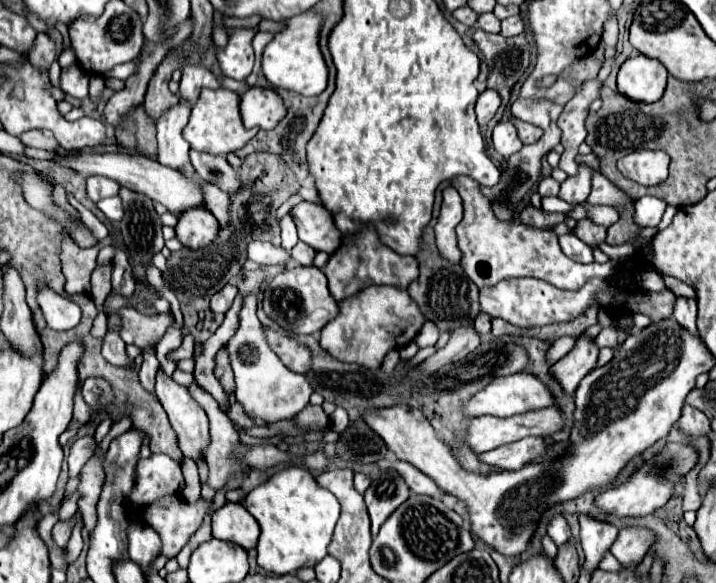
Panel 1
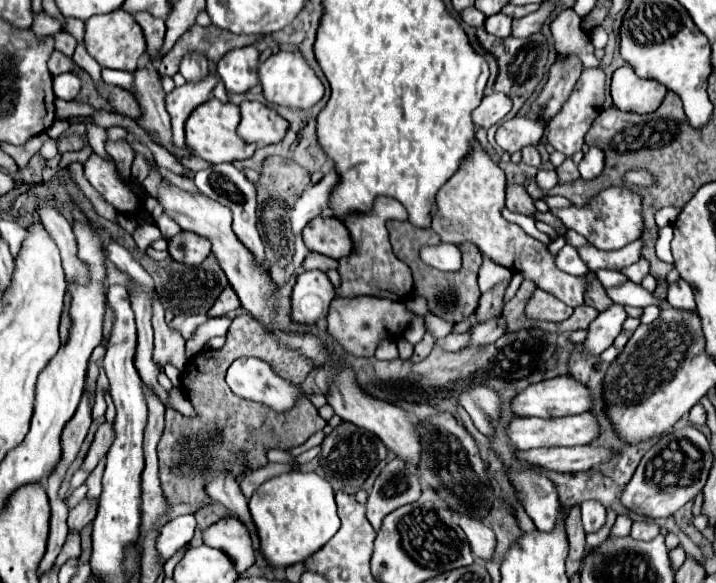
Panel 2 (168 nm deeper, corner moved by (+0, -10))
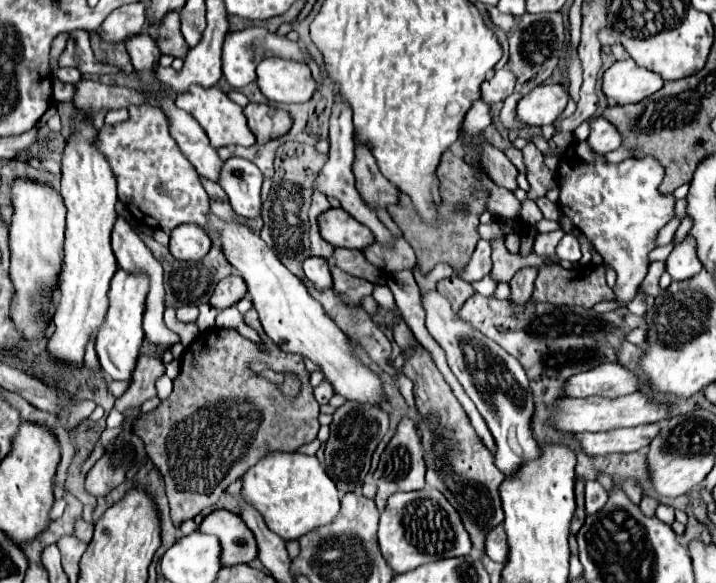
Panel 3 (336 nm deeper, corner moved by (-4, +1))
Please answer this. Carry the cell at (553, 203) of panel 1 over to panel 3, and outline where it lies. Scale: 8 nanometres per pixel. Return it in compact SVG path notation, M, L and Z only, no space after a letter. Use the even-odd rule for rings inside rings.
M585 141L573 143L575 147L569 147L559 163L559 209L565 217L573 221L573 225L579 227L579 231L595 245L597 253L617 271L617 285L613 289L615 303L619 307L627 307L629 301L637 295L637 289L641 281L647 275L647 255L655 247L657 231L671 221L673 217L673 195L661 195L657 191L661 179L663 179L663 167L653 159L625 159L617 165L607 163L605 157L595 155Z

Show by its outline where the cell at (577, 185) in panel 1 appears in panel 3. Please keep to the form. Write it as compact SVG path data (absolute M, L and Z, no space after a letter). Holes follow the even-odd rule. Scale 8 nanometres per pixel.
M595 119L591 123L591 133L589 133L587 143L593 149L593 153L605 155L605 153L609 153L621 145L621 135L609 121L605 121L605 119L597 121Z

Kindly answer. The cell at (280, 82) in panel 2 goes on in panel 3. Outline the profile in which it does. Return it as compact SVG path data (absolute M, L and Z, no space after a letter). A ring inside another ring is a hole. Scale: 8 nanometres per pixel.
M267 57L257 65L257 83L261 93L275 103L305 103L317 89L305 63L281 57Z

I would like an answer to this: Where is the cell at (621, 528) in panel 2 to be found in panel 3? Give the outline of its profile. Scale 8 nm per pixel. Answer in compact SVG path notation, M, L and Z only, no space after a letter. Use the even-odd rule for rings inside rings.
M635 481L623 483L623 491L625 491L625 495L631 499L631 503L635 503L635 505L641 503L641 491L639 491L639 485L637 485Z

